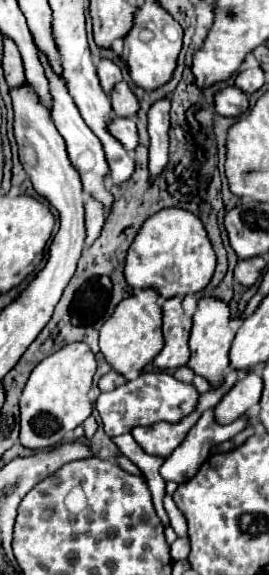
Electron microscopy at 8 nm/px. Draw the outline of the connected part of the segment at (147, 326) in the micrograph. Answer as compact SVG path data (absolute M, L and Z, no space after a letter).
M134 289L128 299L122 299L116 305L114 313L100 329L100 351L106 361L128 379L138 375L162 349L162 309L158 305L158 297L160 295L154 289Z

